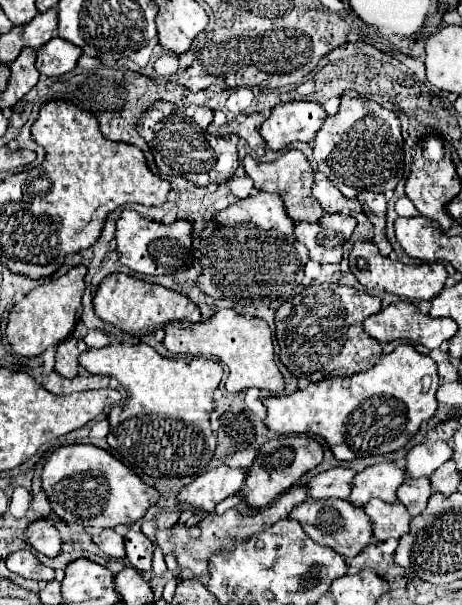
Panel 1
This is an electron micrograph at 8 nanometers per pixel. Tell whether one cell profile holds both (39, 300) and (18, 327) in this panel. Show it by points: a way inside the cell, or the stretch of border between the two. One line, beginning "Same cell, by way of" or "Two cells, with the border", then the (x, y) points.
Same cell, by way of (33, 318)

